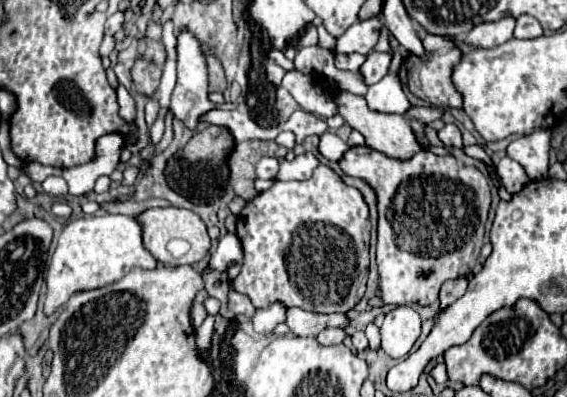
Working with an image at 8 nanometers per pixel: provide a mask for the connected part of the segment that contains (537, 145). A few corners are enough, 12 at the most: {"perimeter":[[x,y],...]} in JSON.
{"perimeter":[[543,132],[507,146],[531,180],[547,178],[549,152]]}

